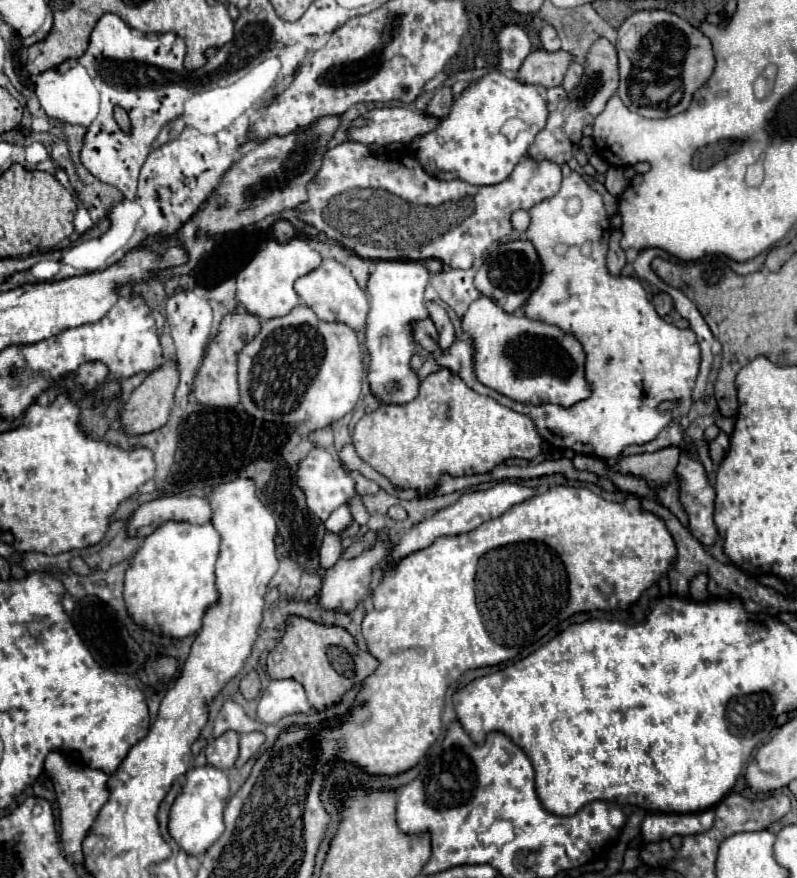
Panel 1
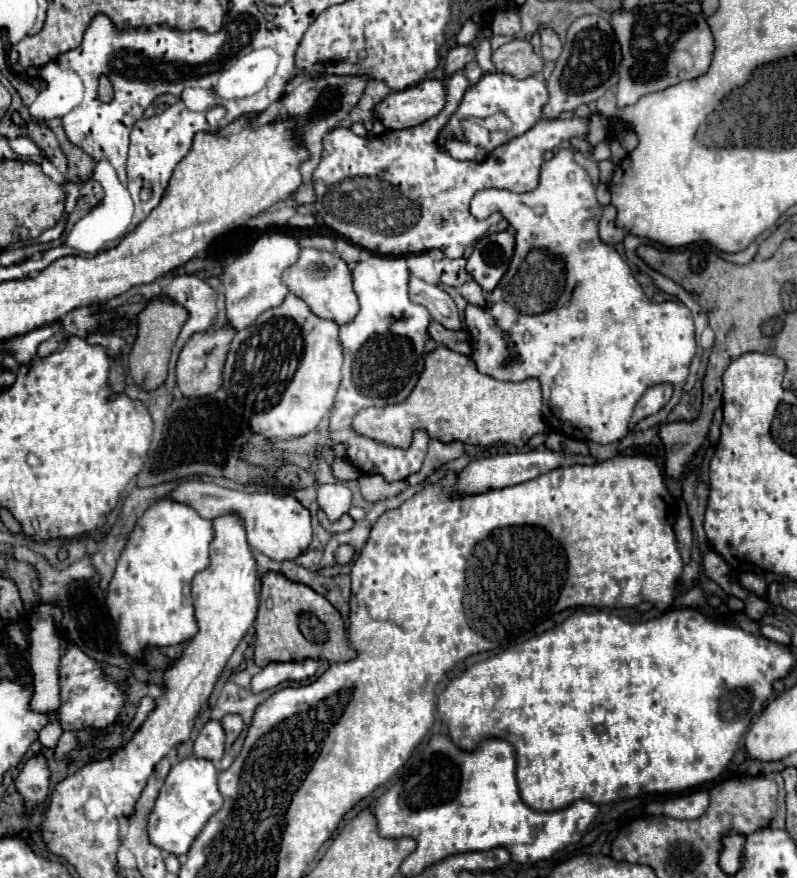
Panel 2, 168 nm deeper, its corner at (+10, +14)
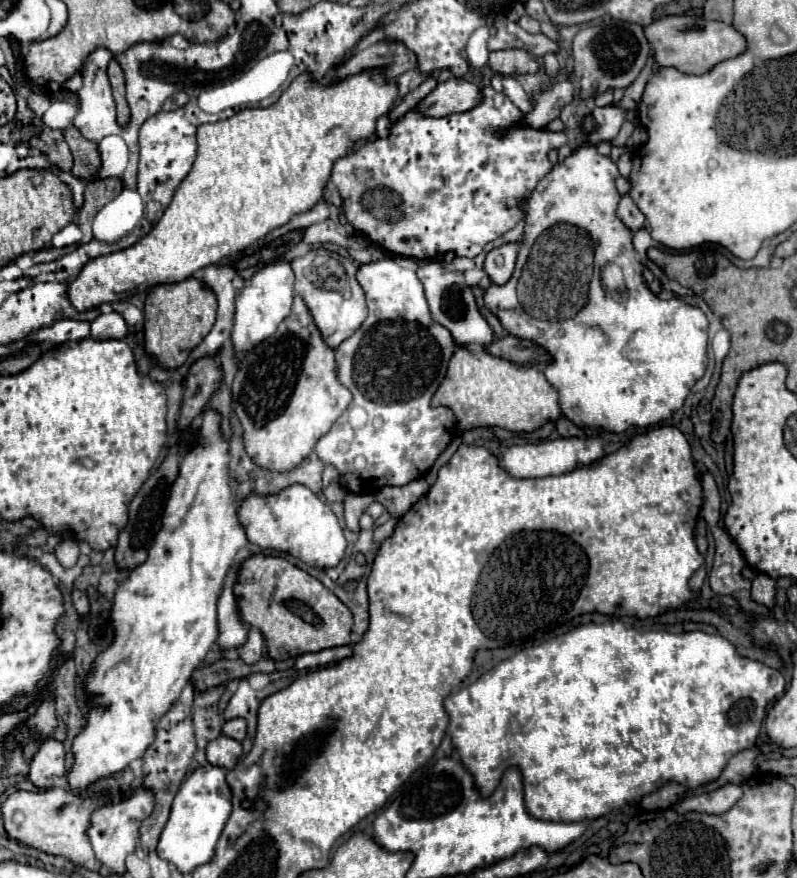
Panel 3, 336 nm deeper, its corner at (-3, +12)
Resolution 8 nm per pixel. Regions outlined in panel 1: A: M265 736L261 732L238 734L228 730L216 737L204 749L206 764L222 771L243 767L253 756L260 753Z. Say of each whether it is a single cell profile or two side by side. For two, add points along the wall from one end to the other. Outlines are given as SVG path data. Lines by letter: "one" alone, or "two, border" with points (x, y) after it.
A: two, border (239, 734), (238, 751), (235, 767)

